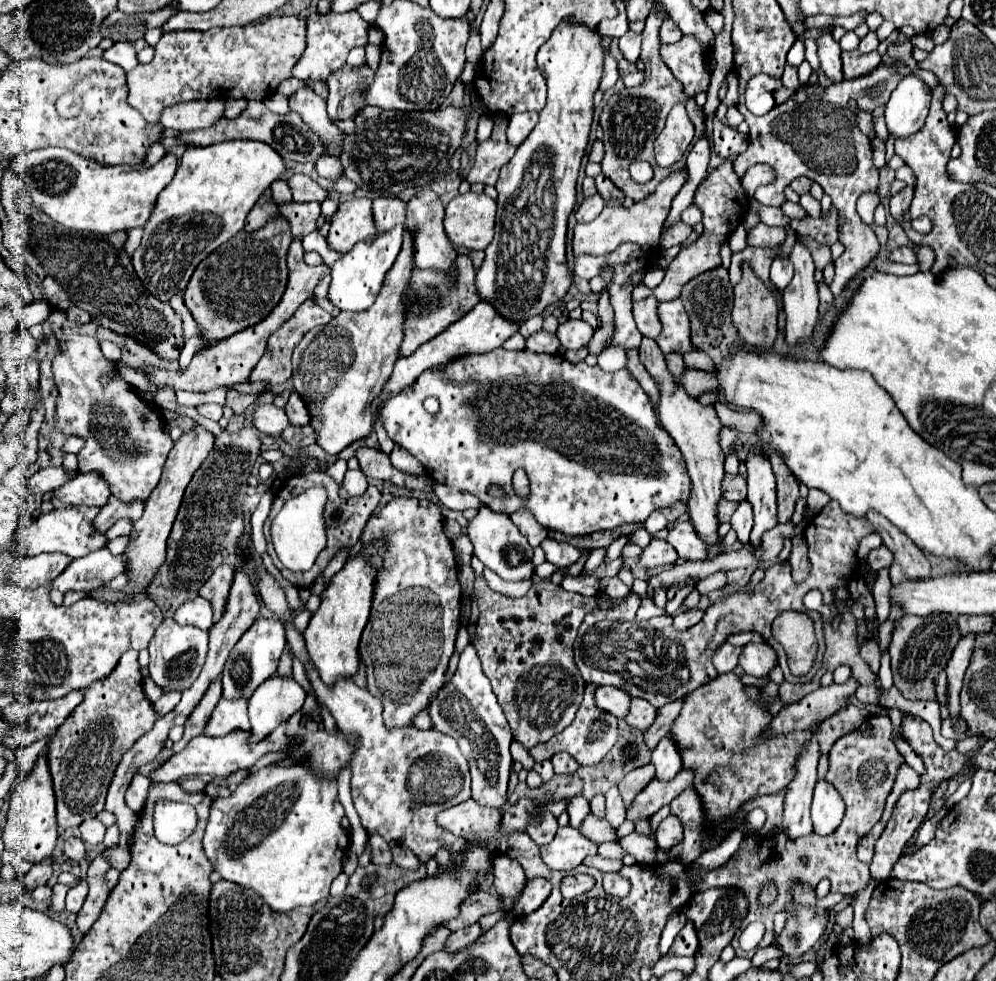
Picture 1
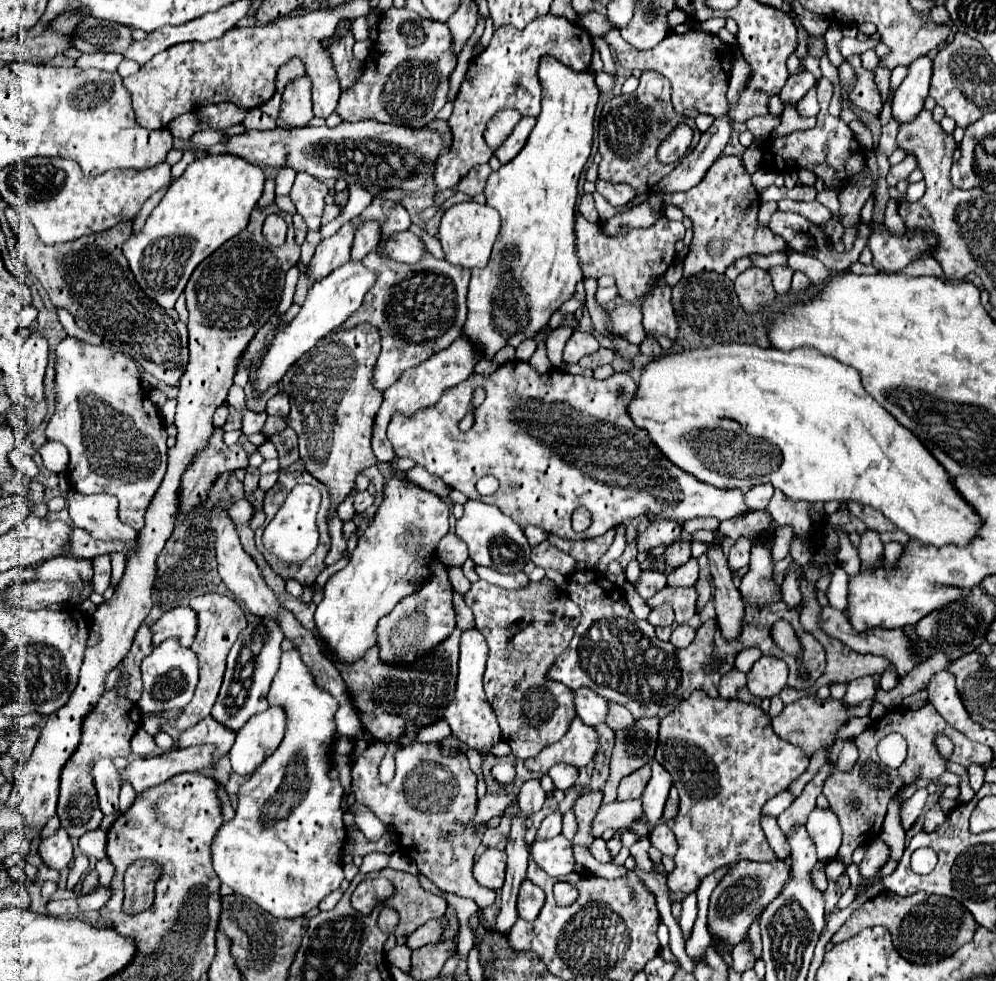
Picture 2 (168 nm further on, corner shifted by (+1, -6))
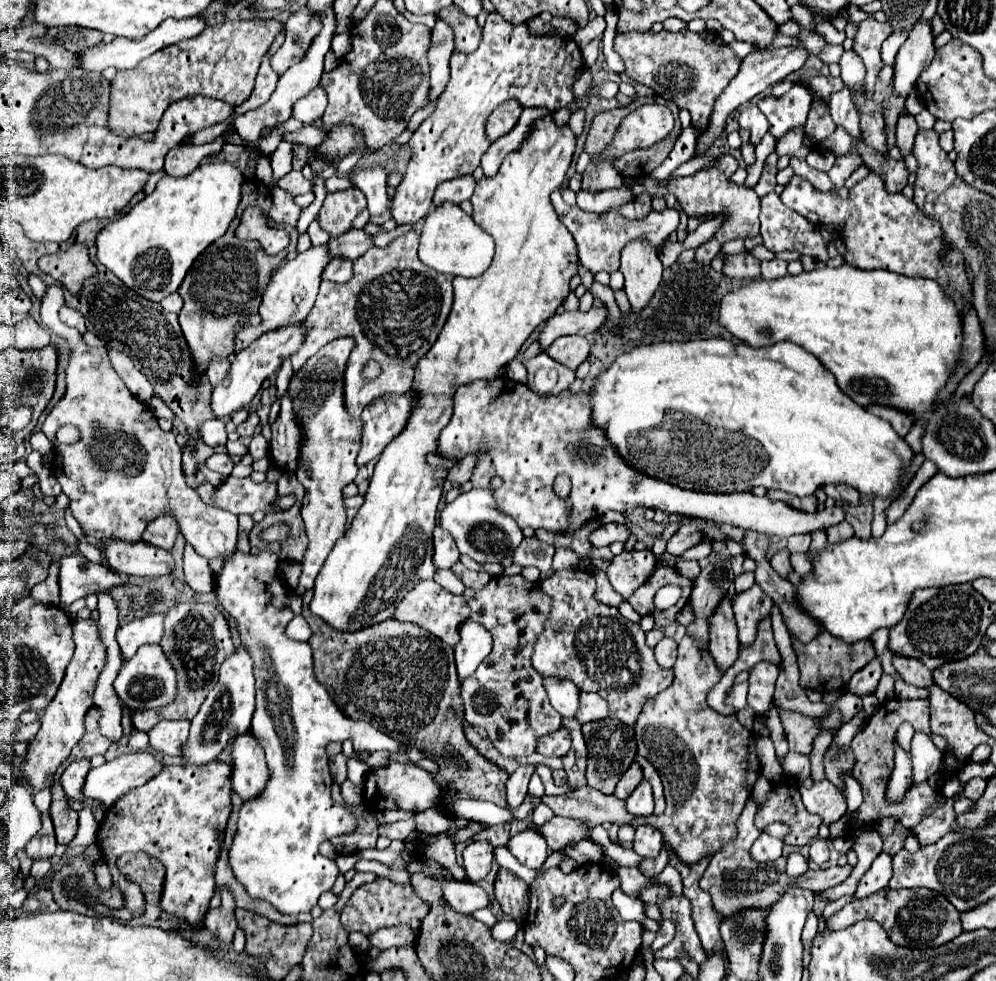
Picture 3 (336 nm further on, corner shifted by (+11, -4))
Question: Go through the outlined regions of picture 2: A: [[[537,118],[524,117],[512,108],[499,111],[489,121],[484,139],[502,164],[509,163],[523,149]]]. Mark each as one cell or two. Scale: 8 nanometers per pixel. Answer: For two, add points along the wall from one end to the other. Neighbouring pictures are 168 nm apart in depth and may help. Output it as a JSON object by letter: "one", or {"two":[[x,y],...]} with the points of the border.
{"A":{"two":[[522,116],[513,127],[511,133],[493,151]]}}

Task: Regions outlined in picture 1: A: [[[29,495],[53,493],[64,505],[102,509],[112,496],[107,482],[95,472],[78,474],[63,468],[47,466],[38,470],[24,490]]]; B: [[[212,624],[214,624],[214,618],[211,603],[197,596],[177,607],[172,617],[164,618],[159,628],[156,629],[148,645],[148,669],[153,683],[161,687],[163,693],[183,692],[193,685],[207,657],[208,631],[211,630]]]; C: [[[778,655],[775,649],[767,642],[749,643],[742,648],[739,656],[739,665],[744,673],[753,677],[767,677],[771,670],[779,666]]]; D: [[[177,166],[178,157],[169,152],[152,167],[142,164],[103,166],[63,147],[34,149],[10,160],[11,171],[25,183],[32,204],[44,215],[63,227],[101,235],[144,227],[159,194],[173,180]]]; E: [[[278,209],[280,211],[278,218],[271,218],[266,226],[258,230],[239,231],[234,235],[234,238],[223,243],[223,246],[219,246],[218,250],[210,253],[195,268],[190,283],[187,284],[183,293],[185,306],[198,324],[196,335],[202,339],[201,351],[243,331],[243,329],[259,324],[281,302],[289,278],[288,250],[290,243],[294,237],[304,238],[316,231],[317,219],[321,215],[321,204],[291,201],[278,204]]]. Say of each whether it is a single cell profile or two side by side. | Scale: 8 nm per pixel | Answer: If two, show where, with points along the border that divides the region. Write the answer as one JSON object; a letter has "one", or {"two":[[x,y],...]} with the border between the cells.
{"A":{"two":[[77,473],[70,481],[65,482],[53,493]]},"B":{"two":[[172,617],[180,624],[193,625],[207,631]]},"C":"one","D":"one","E":{"two":[[280,214],[287,221],[293,238]]}}

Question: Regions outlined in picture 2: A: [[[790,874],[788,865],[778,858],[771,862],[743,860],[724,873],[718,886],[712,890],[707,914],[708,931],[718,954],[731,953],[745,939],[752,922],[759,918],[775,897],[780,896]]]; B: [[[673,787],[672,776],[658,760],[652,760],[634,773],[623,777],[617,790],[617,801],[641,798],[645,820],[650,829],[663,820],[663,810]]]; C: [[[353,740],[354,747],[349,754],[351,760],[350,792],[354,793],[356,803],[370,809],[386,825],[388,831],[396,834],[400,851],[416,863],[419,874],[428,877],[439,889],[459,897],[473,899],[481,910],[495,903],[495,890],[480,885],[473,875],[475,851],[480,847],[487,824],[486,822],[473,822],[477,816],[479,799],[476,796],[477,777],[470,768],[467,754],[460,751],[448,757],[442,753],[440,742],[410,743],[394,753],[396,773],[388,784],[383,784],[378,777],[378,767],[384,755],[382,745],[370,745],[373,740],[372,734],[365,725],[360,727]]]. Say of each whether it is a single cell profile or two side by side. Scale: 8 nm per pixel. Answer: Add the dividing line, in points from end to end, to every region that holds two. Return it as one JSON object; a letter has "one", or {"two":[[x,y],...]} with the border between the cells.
{"A":"one","B":{"two":[[650,764],[650,776],[641,793],[641,798]]},"C":"one"}

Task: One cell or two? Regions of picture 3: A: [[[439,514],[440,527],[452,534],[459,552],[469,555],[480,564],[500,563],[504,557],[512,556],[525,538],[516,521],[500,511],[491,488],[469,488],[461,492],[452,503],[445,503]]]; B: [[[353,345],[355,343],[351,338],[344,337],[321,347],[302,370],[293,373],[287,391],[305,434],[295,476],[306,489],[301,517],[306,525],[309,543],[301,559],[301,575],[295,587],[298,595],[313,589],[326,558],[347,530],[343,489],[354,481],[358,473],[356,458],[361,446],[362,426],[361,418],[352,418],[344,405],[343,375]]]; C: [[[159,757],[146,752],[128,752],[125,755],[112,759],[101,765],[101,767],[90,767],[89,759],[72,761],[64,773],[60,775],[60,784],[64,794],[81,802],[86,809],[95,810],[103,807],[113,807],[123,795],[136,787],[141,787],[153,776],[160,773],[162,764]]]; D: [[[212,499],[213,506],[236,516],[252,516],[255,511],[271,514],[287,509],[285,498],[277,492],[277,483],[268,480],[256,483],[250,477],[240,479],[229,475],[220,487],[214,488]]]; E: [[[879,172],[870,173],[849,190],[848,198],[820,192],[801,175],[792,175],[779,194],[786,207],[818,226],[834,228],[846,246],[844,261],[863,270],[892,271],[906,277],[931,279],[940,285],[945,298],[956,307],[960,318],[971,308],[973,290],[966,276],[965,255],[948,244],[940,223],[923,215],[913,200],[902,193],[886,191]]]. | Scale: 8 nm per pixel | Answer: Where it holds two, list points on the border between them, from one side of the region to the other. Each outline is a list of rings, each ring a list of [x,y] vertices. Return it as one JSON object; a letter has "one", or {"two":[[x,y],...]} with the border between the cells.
{"A":"one","B":"one","C":{"two":[[91,768],[84,776],[80,792],[101,806]]},"D":"one","E":"one"}

